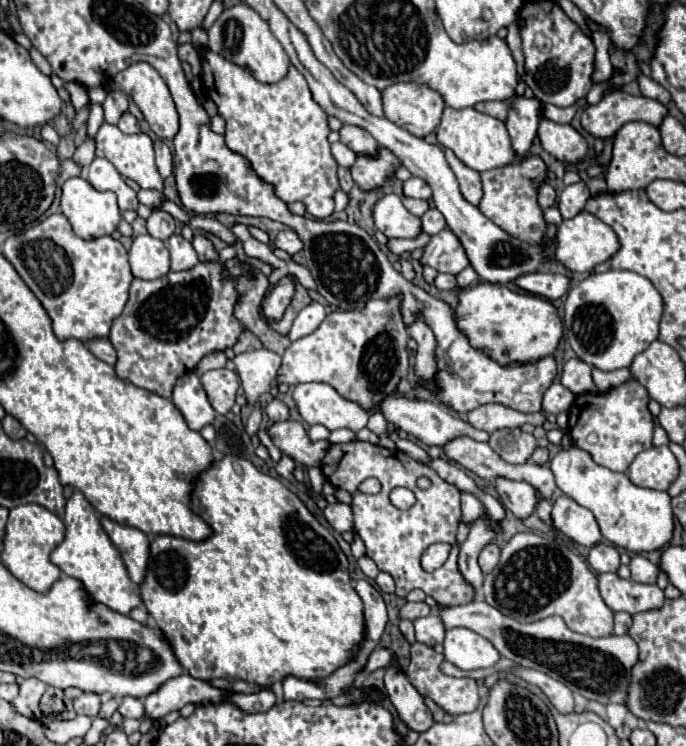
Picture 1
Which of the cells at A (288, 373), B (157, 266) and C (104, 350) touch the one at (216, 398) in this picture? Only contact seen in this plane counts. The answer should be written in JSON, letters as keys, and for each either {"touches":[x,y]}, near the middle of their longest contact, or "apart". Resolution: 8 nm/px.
{"A":"apart","B":"apart","C":"apart"}

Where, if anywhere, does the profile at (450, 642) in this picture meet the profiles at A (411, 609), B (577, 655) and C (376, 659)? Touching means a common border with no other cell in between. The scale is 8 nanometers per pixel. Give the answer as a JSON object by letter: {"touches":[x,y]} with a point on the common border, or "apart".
{"A":"apart","B":{"touches":[481,636]},"C":"apart"}

